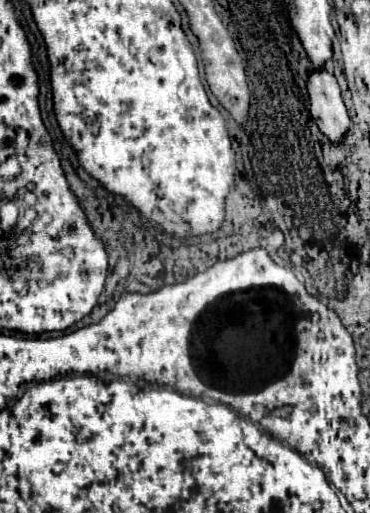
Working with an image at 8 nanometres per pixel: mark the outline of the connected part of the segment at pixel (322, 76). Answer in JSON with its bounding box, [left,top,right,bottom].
[307,69,349,143]

